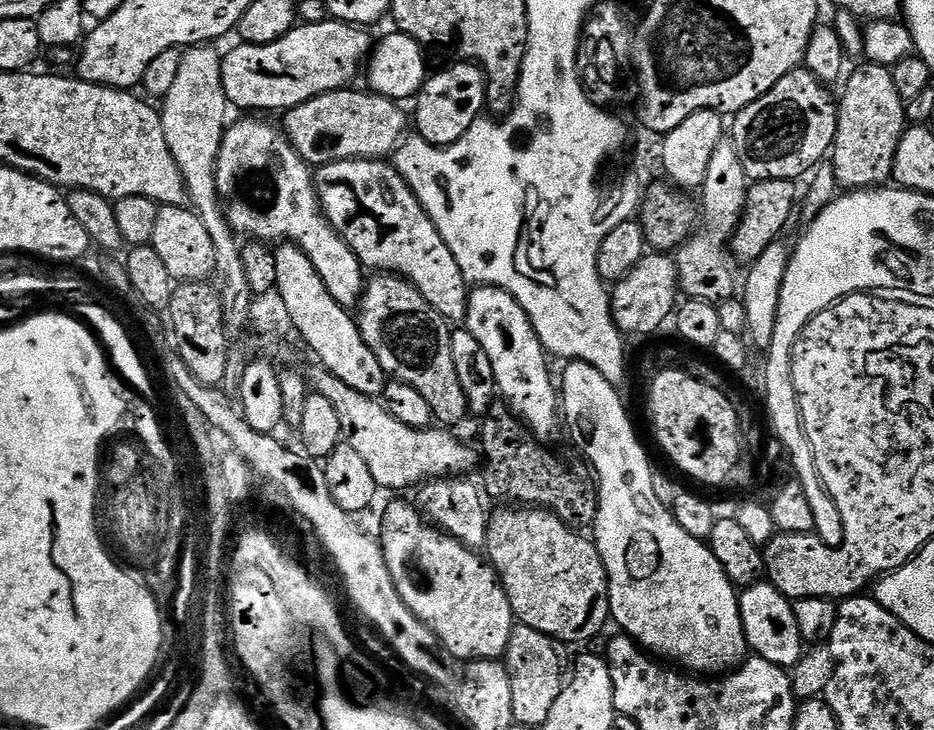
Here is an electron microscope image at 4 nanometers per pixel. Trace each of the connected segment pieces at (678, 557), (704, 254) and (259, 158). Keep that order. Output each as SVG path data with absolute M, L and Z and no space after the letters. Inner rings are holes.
M573 360L565 363L564 381L558 384L558 400L562 405L562 420L568 423L568 432L572 435L572 440L576 443L576 448L592 463L592 468L596 471L595 483L598 485L598 514L594 525L594 543L600 552L600 557L604 563L604 569L608 575L608 610L611 619L616 620L616 624L621 633L631 636L641 649L647 650L649 653L655 654L657 657L663 658L665 661L677 660L680 664L685 664L685 669L691 670L696 674L716 674L721 670L732 670L737 667L745 659L746 641L744 639L744 627L742 626L742 618L740 617L740 598L738 589L735 584L729 582L726 574L722 570L722 566L718 566L718 558L714 558L712 549L707 543L698 538L694 538L690 534L686 534L686 530L682 530L682 526L678 526L678 522L672 517L672 509L667 508L658 502L657 495L654 494L654 469L648 461L648 452L644 449L642 441L636 437L636 428L632 425L632 420L628 417L628 408L624 405L624 400L619 396L617 385L606 382L606 378L602 378L602 374L598 374L598 370L594 370L594 366L590 366L581 360Z
M720 139L718 146L714 146L714 158L710 158L710 167L706 169L702 189L702 223L687 243L681 244L674 253L676 268L680 272L680 290L687 299L705 300L715 305L733 299L735 292L732 291L735 288L737 291L738 278L736 282L736 276L732 273L734 260L728 247L732 234L740 222L740 215L744 212L749 187L750 181L744 173L744 167L731 139Z
M244 118L224 133L220 143L220 152L216 162L216 194L220 209L232 231L237 234L245 232L248 238L256 242L287 242L298 247L314 262L318 278L330 290L330 298L346 309L352 310L359 305L361 295L366 287L366 272L360 259L352 253L350 246L330 226L324 212L320 209L320 199L316 196L314 172L304 159L292 149L292 143L279 127L267 124L264 118Z

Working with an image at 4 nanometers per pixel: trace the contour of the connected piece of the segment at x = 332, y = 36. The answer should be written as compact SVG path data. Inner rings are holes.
M327 18L320 24L301 23L278 38L278 42L237 43L237 48L223 53L220 62L222 90L226 90L233 109L245 108L248 114L280 114L310 98L339 92L349 87L359 72L361 75L362 65L369 59L374 39L368 32L371 31L367 27Z

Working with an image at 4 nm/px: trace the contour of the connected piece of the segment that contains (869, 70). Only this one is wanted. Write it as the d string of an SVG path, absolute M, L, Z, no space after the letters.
M871 62L861 65L843 81L844 93L838 96L836 137L830 153L837 182L844 190L878 188L891 181L898 142L906 127L906 101L894 87L891 67Z

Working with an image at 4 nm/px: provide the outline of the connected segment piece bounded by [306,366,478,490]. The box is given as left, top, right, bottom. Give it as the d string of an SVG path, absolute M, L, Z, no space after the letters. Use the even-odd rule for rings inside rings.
M313 368L313 372L306 376L311 391L326 398L326 402L334 406L334 411L338 414L341 437L347 444L354 446L356 453L366 462L370 474L374 474L377 489L408 488L411 484L420 486L429 480L448 478L453 474L468 474L475 464L477 467L477 449L467 448L458 437L448 433L451 431L440 426L406 426L390 415L379 399L358 394L358 390L350 390L346 382L334 378L334 374L330 374L325 368Z

